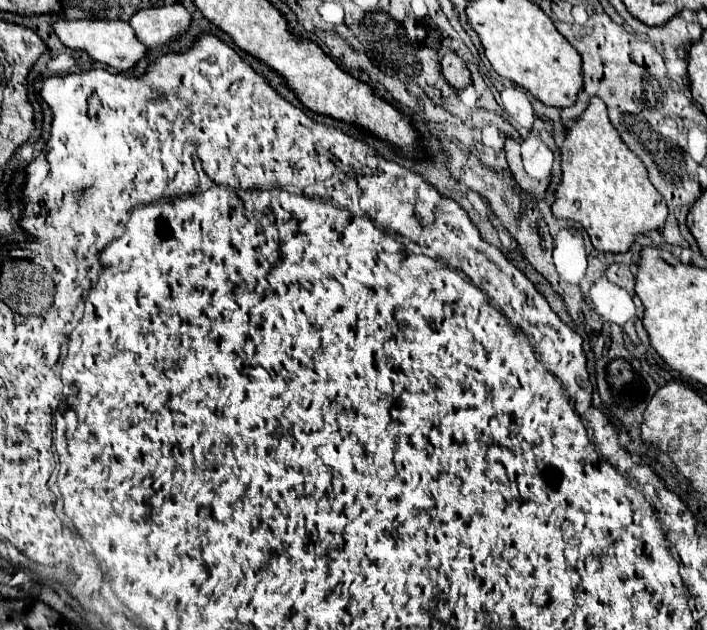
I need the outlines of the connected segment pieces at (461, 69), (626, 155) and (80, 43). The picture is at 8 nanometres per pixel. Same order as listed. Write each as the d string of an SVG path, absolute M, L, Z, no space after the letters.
M446 51L440 65L442 65L442 75L456 89L464 89L470 83L470 69L466 61L462 61L454 51Z
M592 97L584 115L568 129L566 139L560 147L560 155L562 155L562 183L556 189L556 201L552 211L560 219L578 221L590 235L596 251L626 253L638 235L662 229L668 215L666 201L650 183L642 159L624 145L618 131L612 127L606 115L606 105L600 101L600 97Z
M80 19L80 21L56 21L54 23L54 31L56 35L60 37L60 41L70 47L70 49L80 49L80 51L86 51L92 59L104 63L104 65L110 65L118 71L128 71L128 69L134 69L136 63L140 59L144 59L148 55L148 47L142 45L138 39L136 39L136 33L134 29L124 23L124 21L106 21L106 19Z

